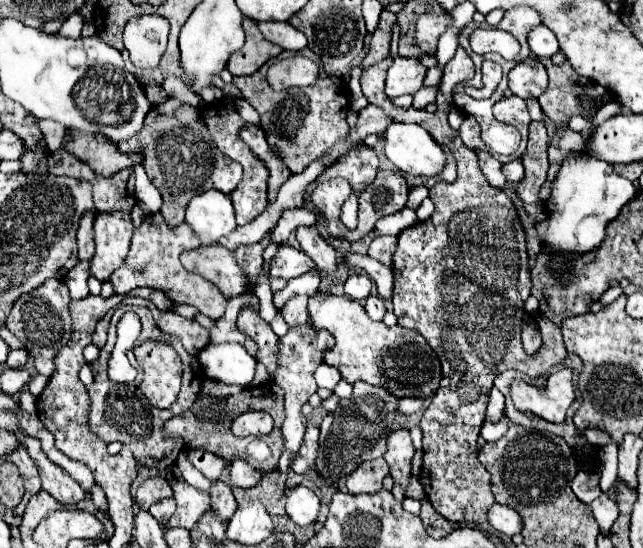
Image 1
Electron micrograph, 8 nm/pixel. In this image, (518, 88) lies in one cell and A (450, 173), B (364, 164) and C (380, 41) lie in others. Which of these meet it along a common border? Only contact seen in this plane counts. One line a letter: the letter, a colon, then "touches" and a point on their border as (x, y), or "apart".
A: apart
B: apart
C: apart

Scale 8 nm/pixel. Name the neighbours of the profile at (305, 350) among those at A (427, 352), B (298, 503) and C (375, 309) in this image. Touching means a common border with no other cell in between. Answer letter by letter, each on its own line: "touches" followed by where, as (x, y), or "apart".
A: touches (332, 337)
B: apart
C: apart

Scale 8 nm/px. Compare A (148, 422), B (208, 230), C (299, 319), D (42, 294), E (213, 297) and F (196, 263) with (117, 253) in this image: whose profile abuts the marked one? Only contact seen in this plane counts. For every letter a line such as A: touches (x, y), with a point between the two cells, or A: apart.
A: apart
B: apart
C: apart
D: apart
E: touches (125, 257)
F: apart

